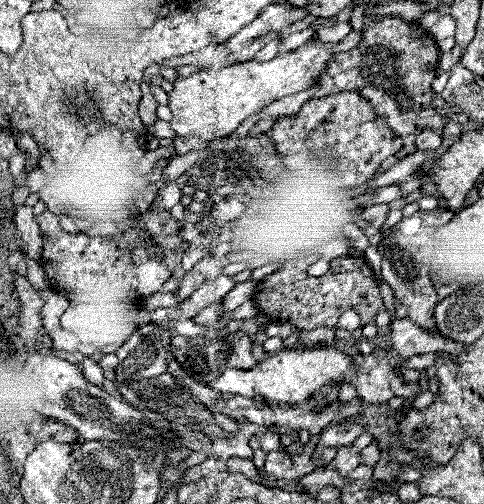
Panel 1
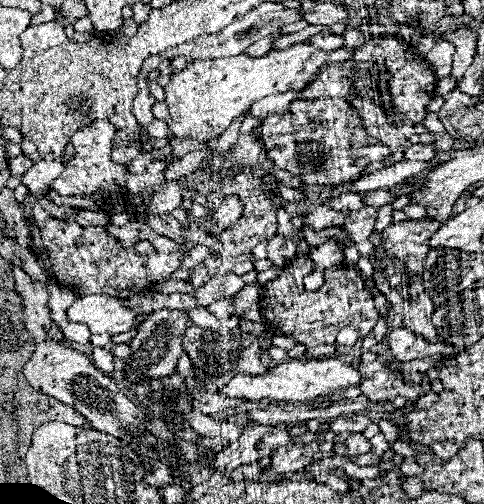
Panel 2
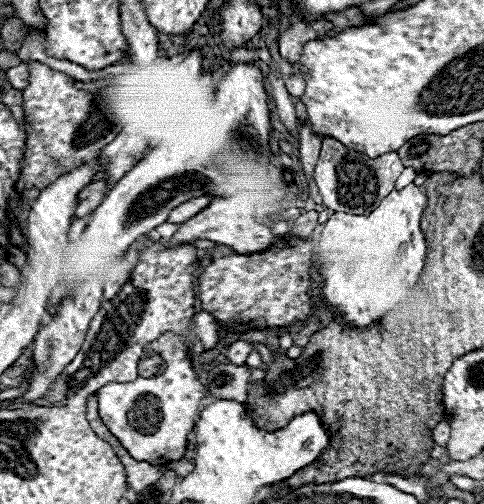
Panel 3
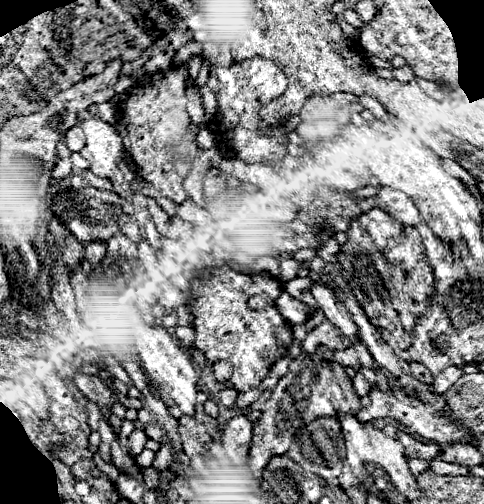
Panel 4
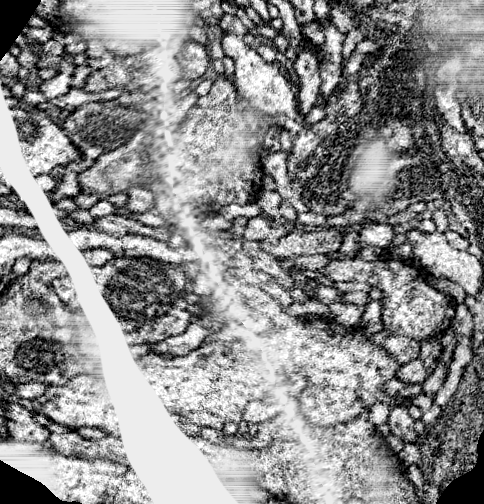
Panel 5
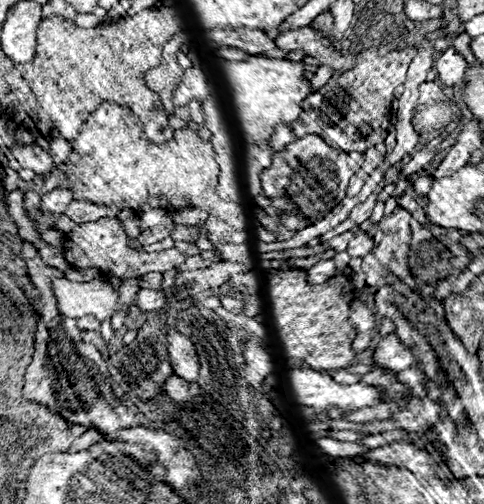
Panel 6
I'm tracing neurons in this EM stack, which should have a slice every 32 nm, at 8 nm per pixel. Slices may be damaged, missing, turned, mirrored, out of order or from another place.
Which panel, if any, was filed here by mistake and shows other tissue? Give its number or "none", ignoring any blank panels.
3

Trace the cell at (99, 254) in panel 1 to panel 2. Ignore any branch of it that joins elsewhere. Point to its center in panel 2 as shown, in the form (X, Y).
(88, 261)

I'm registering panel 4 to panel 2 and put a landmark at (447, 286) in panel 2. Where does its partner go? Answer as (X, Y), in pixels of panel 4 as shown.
(308, 455)

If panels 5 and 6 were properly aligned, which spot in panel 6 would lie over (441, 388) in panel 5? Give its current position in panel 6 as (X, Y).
(22, 204)

